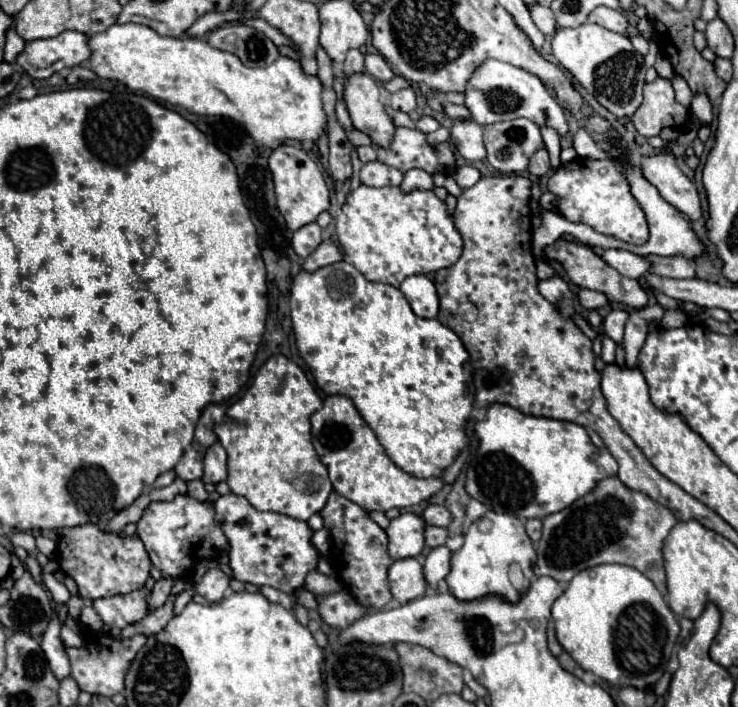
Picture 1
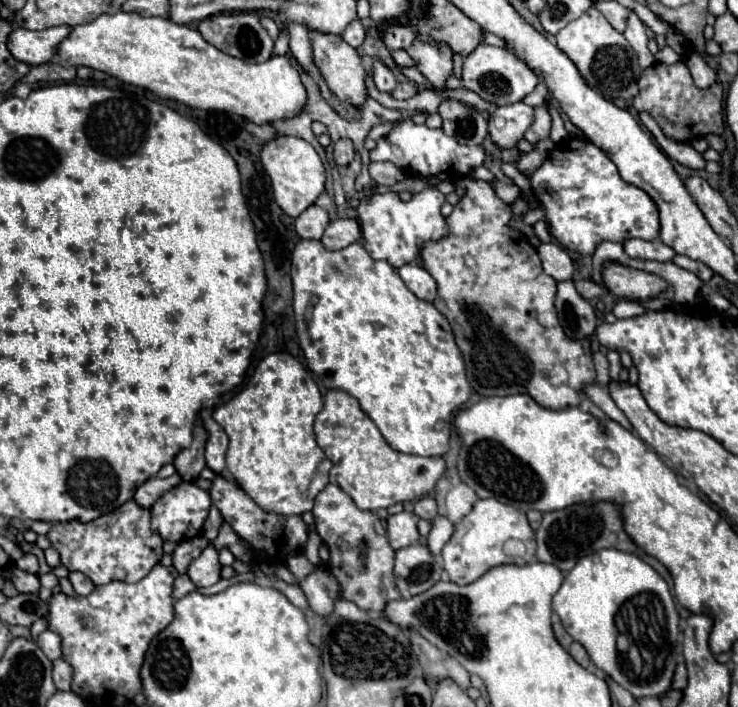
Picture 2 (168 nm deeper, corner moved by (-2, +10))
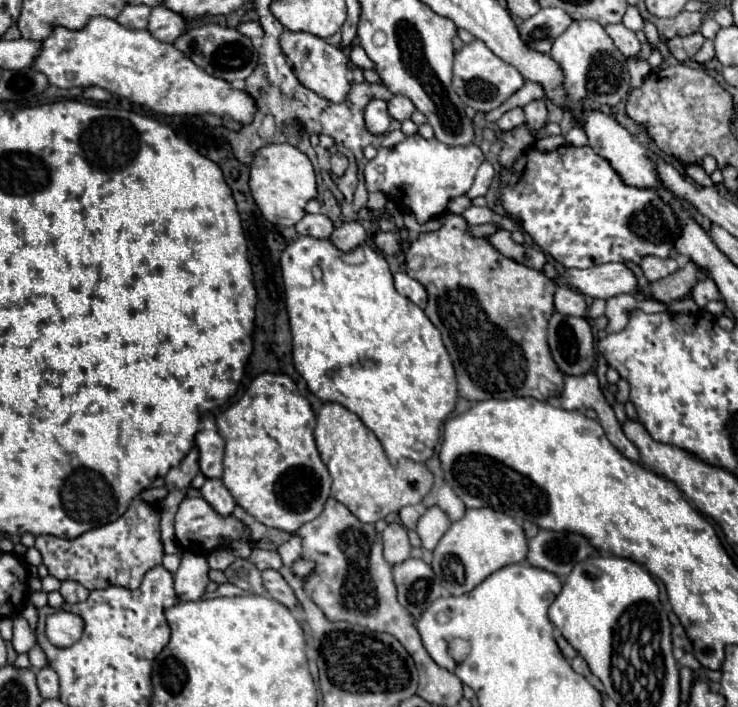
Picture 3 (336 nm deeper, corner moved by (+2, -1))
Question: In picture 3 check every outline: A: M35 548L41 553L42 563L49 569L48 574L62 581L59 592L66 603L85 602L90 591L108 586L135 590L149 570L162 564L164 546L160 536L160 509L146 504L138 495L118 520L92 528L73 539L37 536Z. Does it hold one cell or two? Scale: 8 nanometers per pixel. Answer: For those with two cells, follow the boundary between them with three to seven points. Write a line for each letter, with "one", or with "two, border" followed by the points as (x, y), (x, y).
A: two, border (62, 581), (74, 580), (82, 583), (89, 591)

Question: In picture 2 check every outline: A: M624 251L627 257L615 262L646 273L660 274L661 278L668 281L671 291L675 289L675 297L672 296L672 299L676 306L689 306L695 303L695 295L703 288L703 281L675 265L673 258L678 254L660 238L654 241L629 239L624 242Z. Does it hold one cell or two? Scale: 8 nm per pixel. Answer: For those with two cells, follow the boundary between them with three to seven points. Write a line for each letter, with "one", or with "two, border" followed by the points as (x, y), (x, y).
A: two, border (627, 256), (657, 260), (659, 262), (672, 262)

